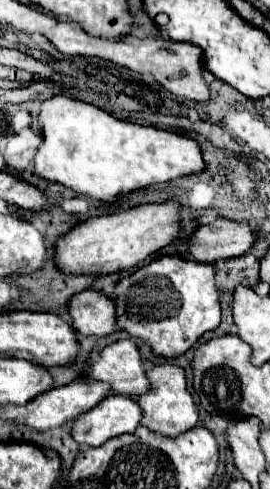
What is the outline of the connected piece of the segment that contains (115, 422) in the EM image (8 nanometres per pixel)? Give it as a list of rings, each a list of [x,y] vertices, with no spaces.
[[[108,394],[98,406],[74,420],[72,438],[78,444],[96,448],[114,436],[134,432],[140,418],[142,412],[136,400],[120,394]]]

